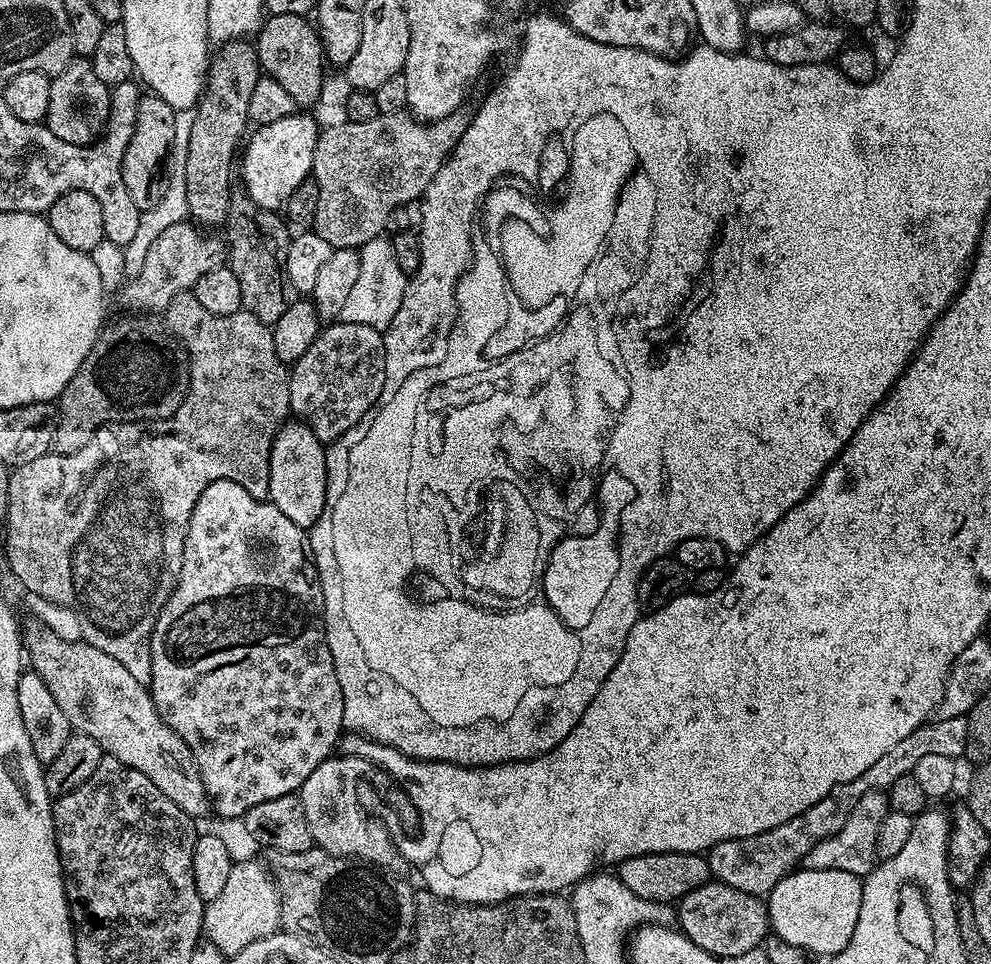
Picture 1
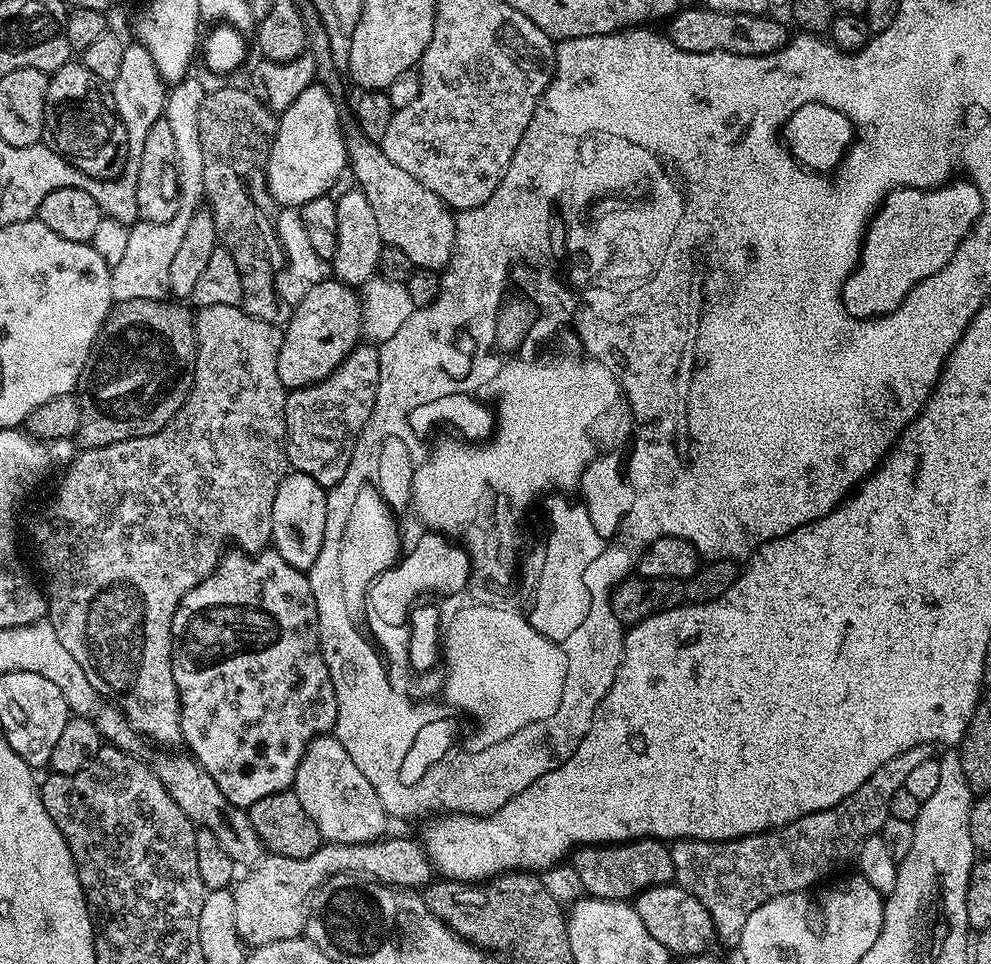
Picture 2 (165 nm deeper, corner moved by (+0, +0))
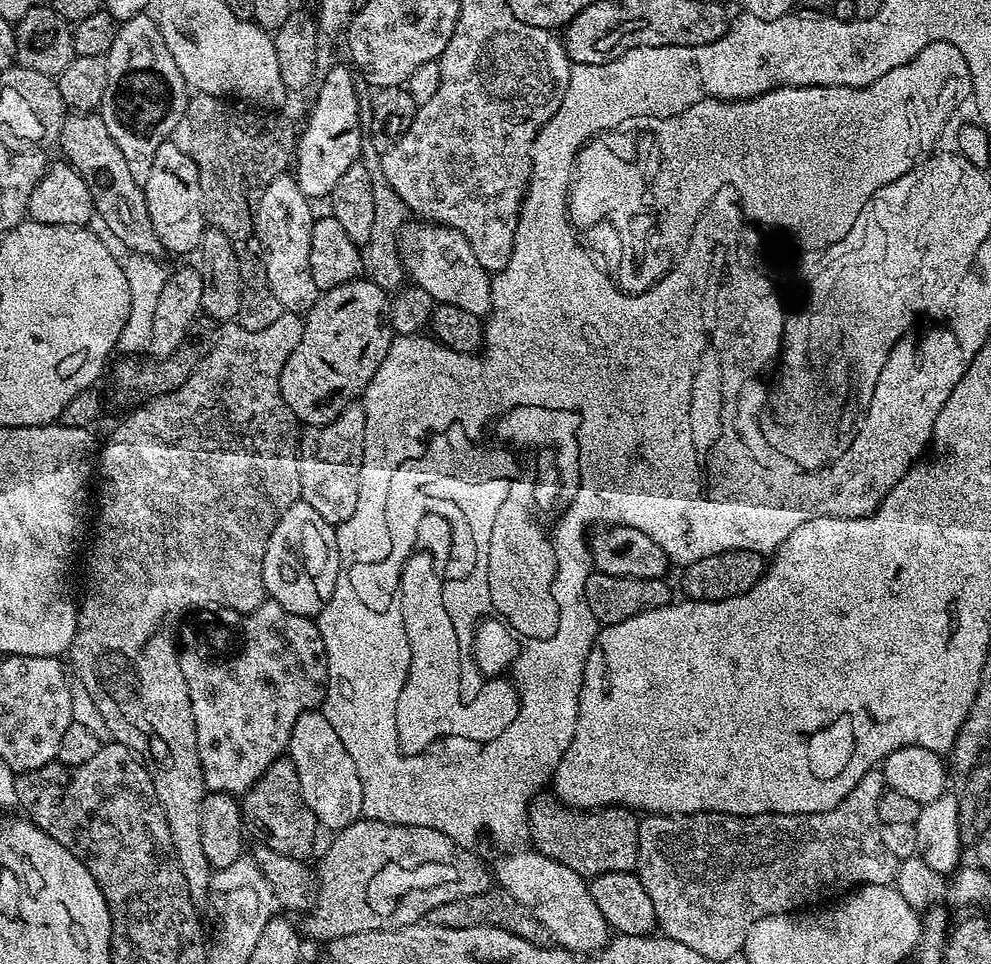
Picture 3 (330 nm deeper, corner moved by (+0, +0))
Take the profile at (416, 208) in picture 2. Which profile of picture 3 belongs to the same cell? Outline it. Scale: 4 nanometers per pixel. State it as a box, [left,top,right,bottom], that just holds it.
[398,222,492,318]

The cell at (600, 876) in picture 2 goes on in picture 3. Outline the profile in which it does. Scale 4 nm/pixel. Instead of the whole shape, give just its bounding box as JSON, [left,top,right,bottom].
[528,794,640,878]

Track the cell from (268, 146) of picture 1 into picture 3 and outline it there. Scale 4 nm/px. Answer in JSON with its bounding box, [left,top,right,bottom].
[294,62,362,198]

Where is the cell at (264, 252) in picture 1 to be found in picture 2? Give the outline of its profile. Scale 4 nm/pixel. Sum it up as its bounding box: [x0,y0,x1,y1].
[198,86,293,326]

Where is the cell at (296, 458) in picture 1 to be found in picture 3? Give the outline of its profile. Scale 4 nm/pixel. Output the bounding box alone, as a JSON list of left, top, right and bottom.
[262,500,339,618]

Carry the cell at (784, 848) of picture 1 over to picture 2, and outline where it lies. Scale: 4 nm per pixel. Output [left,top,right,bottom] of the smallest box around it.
[671,743,933,941]

